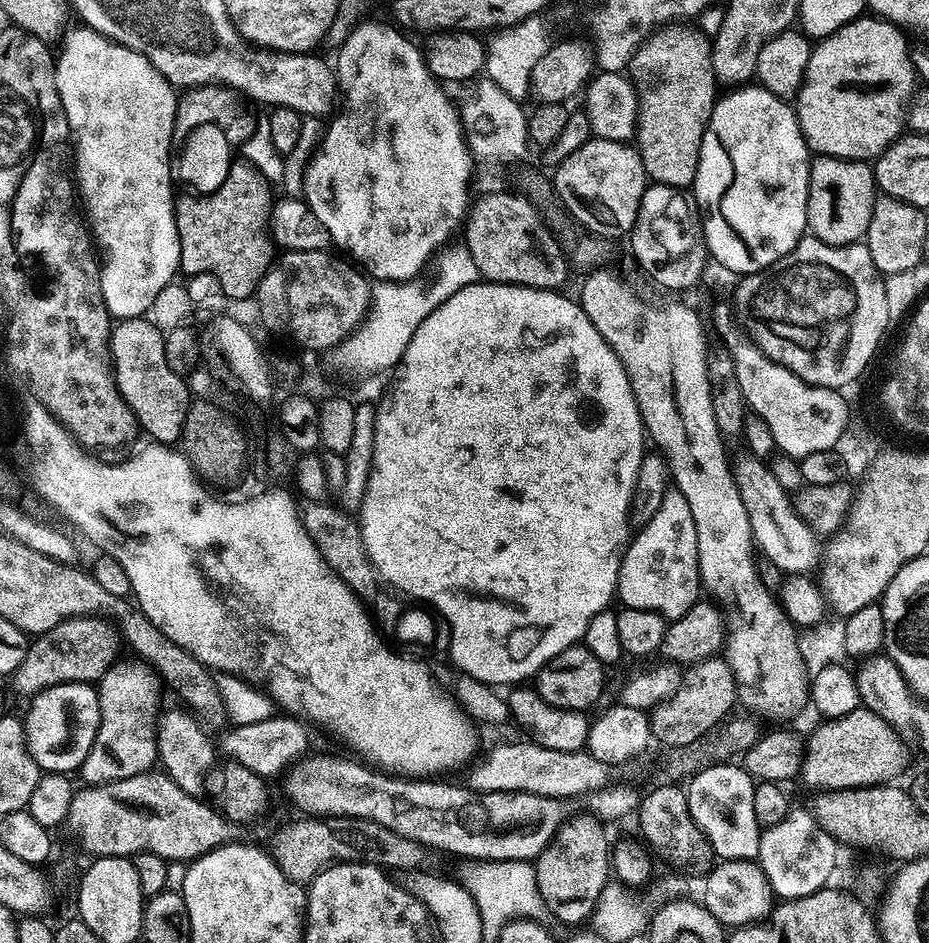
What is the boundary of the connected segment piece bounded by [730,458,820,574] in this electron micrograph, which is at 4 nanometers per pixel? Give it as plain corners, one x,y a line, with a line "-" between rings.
763,459
731,461
732,477
750,518
755,547
784,574
804,574
817,565
820,556
818,538
797,514
791,495
774,479
771,467

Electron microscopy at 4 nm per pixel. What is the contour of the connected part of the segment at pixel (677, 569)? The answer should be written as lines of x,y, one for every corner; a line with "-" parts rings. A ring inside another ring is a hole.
669,487
654,518
650,518
650,522
642,525
637,532
640,533
637,536
635,533
629,539
620,558
620,573
616,583
616,596
621,600
619,603
626,608
656,612
668,622
682,618
682,614
689,612
702,596
698,570
698,534
694,530
694,514
690,514
690,502
686,502
676,487

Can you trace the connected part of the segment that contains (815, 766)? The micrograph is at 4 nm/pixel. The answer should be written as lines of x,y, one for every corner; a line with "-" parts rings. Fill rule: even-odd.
863,706
855,708
850,714
846,714
842,718
837,720
824,720
820,722
820,725
812,732
812,737
807,737
806,747
804,749
804,767
802,769
802,780
806,783
816,787
816,790
831,790
834,788
870,788
874,784
887,784
889,782
895,781
897,778
895,776
900,776
904,772
904,767
908,764
908,748
904,745
904,740
899,731
893,728
892,725
885,722
878,714
871,712
869,708

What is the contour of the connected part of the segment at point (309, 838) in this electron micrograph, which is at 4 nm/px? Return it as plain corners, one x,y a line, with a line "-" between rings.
349,816
300,819
304,820
292,820
285,828
278,829
272,836
270,847
272,861
280,867
282,874
286,874
286,878
298,885
311,884
312,879
331,864
367,862
379,864
385,870
397,868
400,874
421,867
422,845
410,838
402,838
402,834
394,834
394,830
386,830
386,826
378,826
378,822

